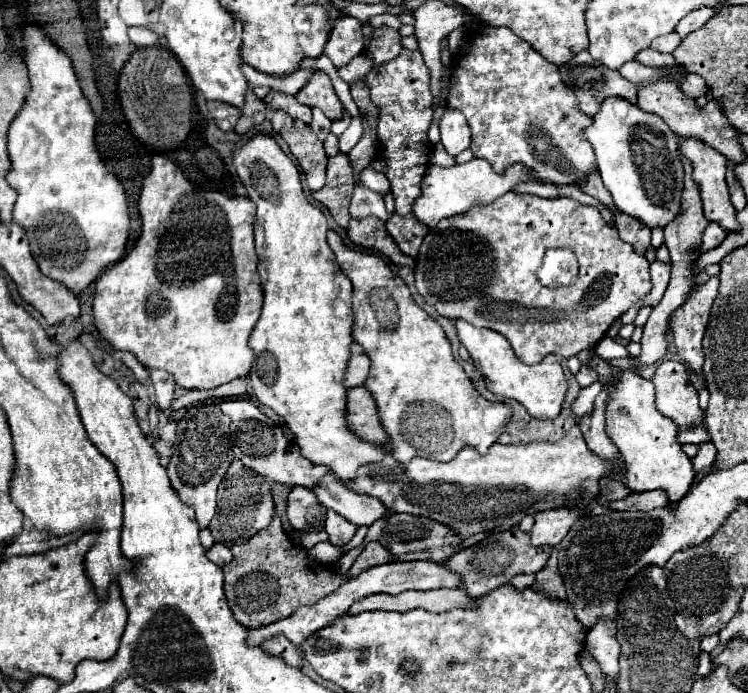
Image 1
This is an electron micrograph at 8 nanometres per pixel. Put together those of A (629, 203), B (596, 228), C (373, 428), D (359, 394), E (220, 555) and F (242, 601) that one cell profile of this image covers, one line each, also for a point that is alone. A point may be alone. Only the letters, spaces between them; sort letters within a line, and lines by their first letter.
A
B
C D
E
F

